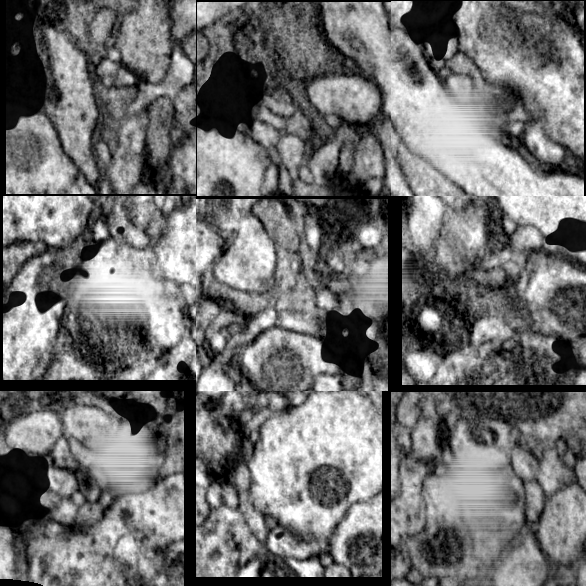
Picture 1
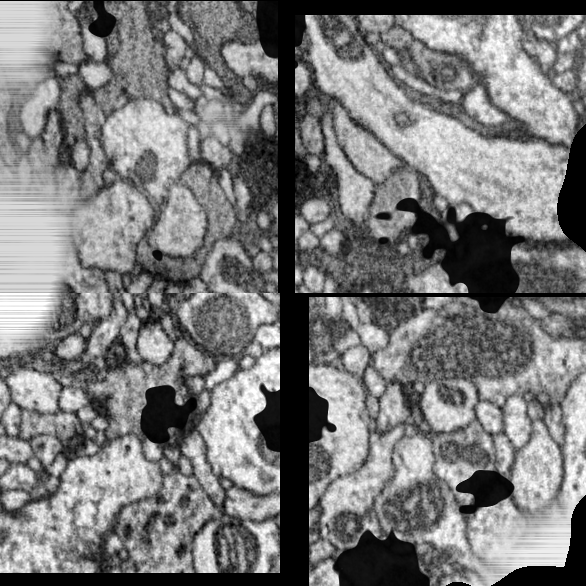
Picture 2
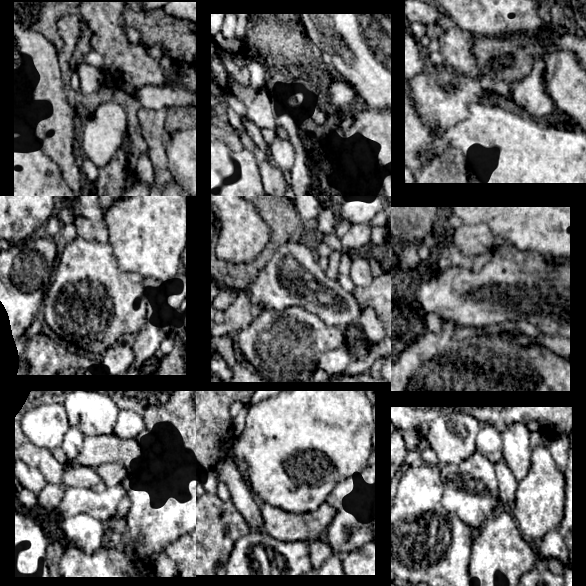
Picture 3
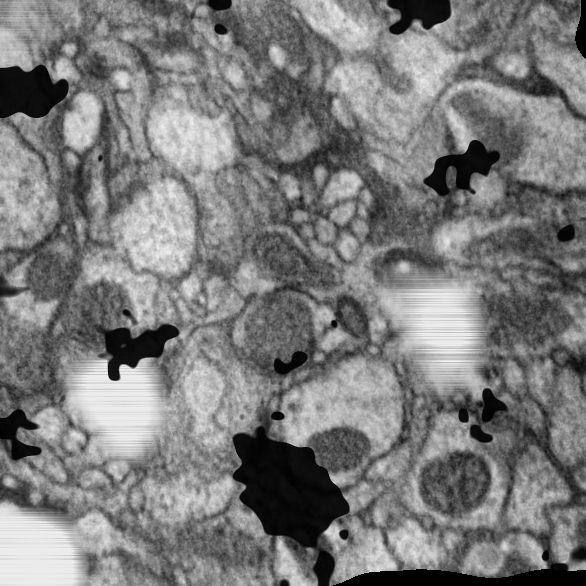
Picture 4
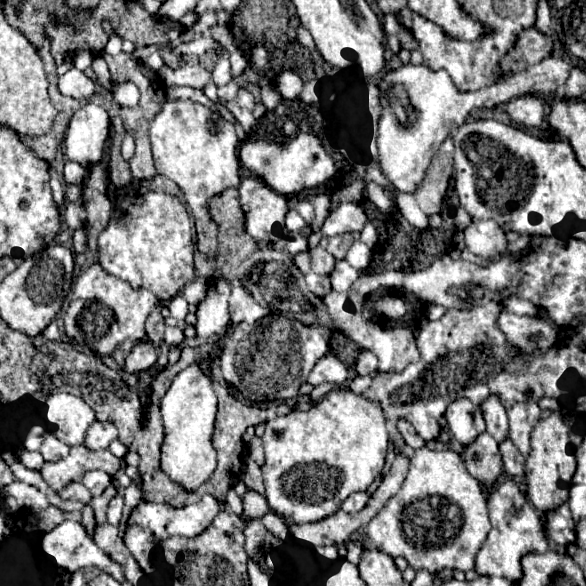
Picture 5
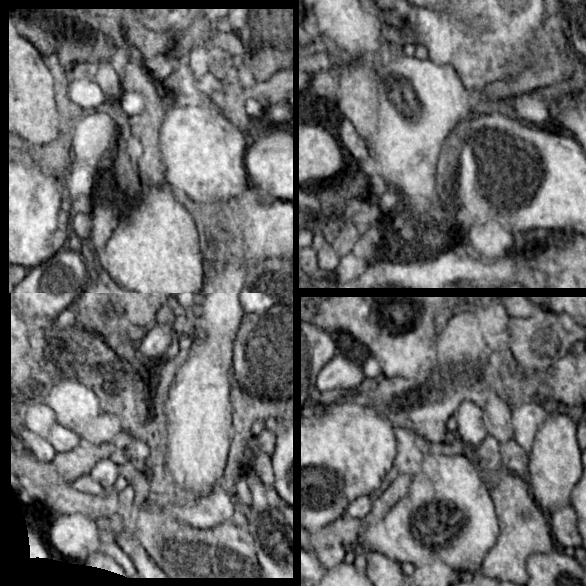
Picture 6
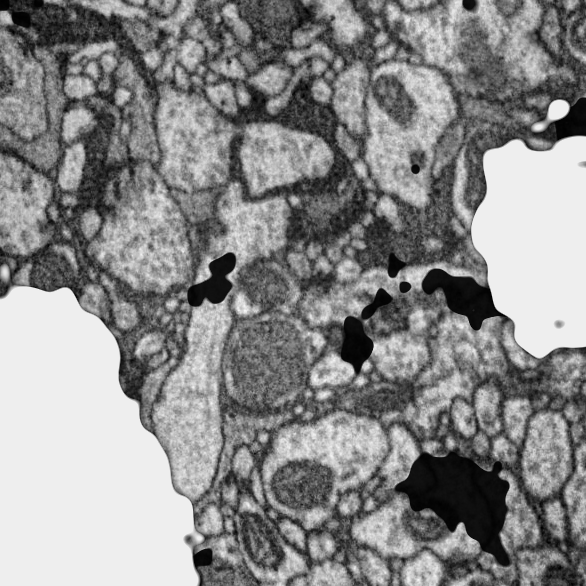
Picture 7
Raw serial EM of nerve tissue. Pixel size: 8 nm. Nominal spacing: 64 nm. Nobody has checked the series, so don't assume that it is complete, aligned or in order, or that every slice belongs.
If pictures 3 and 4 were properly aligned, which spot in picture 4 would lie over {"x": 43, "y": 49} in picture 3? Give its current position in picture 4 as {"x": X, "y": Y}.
{"x": 15, "y": 41}

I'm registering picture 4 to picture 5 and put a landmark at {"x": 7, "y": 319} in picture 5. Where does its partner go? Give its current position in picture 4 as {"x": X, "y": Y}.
{"x": 15, "y": 313}

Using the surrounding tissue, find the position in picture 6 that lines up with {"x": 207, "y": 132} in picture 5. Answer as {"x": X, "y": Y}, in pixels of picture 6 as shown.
{"x": 215, "y": 140}

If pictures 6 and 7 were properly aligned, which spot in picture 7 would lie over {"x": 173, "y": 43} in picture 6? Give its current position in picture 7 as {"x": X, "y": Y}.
{"x": 165, "y": 35}

